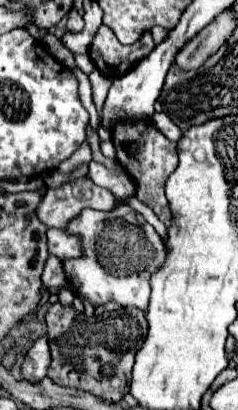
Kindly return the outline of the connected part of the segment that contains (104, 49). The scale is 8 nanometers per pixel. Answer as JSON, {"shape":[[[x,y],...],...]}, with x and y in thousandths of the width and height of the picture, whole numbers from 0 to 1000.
{"shape":[[[429,59],[395,88],[370,137],[420,180],[479,195],[496,185],[521,185],[546,166],[563,166],[571,151],[613,141],[647,122],[647,112],[655,107],[630,78],[605,78],[571,107],[513,112],[479,78],[462,78],[462,68]]]}

